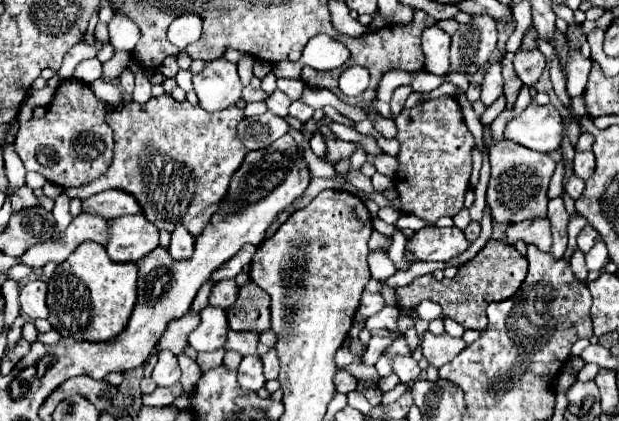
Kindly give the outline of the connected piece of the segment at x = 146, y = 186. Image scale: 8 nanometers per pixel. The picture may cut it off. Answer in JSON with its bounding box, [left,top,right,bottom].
[65,93,249,237]

